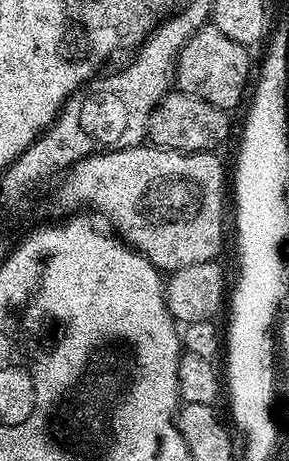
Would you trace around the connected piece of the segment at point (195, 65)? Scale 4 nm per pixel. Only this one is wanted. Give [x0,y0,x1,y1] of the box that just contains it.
[174,27,252,110]

